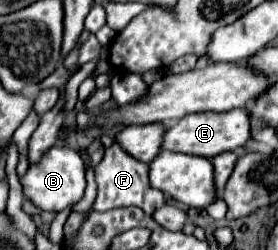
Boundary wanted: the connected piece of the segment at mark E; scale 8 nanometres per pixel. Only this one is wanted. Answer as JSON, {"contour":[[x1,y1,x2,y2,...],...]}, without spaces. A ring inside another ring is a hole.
{"contour":[[233,109,227,113,193,113,177,123,169,125,163,135,161,149,167,151,177,151,177,153,191,153,191,155,201,155,207,159,213,159,219,153,225,151,235,151,237,147,245,145,249,141,249,115,247,109]]}

